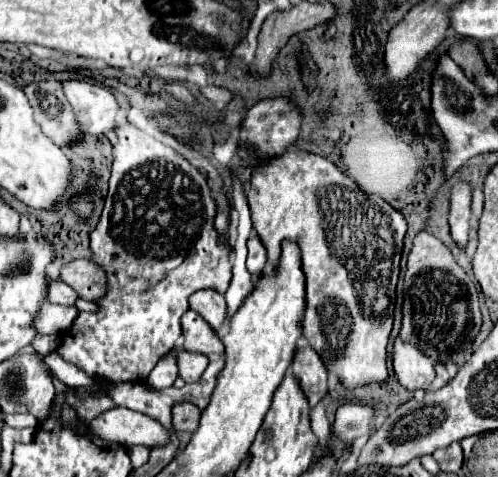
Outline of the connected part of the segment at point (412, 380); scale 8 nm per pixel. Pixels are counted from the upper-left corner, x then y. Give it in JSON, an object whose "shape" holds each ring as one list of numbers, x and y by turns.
{"shape":[[401,336,393,342,393,370,397,380,411,392,429,390,429,384,435,378,433,360,427,360,419,348,401,340]]}

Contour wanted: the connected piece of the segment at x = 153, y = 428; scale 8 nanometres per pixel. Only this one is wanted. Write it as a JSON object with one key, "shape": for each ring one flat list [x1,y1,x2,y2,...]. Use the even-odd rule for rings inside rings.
{"shape":[[113,408,91,422,91,428,97,436,109,442,119,442,127,448,147,446,149,450,169,444,171,430,163,428,155,418,139,414,129,408]]}

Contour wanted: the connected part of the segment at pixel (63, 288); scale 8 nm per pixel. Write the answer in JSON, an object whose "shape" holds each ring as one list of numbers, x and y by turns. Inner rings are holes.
{"shape":[[49,280,49,292,47,292,47,300,43,304,51,302,51,304,61,304,61,306,75,306,77,300,79,300,77,292,71,290,65,282]]}

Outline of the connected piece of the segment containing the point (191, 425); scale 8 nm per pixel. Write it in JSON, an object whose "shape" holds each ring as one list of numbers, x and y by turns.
{"shape":[[179,402,173,406,173,428,195,432,199,426,201,410,191,402]]}

